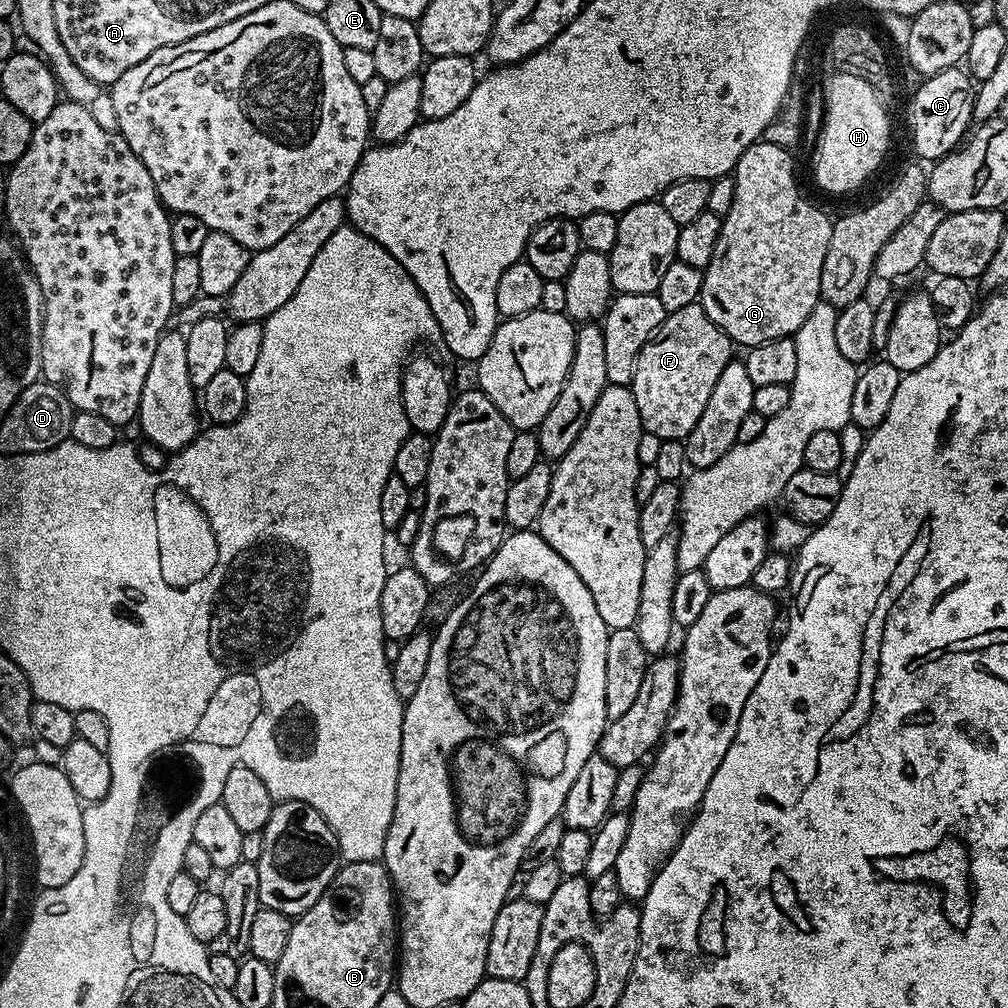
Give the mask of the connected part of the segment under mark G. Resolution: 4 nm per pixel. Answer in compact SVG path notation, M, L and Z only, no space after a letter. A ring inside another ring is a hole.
M757 142L746 149L742 154L742 158L738 158L734 169L736 178L734 202L730 204L730 210L721 219L718 246L714 246L714 258L710 258L708 267L703 269L704 281L702 282L702 290L700 291L698 303L704 307L710 319L732 339L733 345L736 346L740 346L740 344L744 344L743 346L755 346L765 344L771 340L795 337L796 332L802 326L802 322L806 322L806 318L810 318L810 310L814 310L814 306L821 303L822 300L820 294L822 262L826 262L826 250L830 246L833 221L830 219L830 216L828 220L827 214L822 209L815 208L800 193L800 188L796 185L796 172L792 169L792 155L793 153L789 149L782 146L774 146L767 142Z

